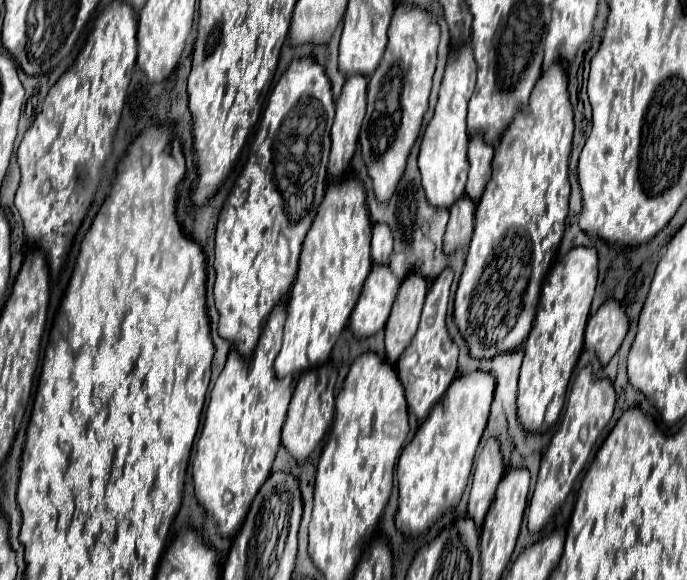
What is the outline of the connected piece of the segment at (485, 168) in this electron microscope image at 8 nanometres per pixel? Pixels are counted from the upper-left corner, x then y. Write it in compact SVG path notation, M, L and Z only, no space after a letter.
M470 138L470 148L468 148L470 174L468 174L468 184L466 184L466 196L470 196L476 204L482 198L482 192L490 180L492 156L494 156L492 146L482 142L482 138Z

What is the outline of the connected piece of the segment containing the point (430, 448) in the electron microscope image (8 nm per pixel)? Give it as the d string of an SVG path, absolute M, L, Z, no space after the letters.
M472 372L456 378L446 390L442 402L434 406L430 416L418 428L412 442L404 448L396 478L400 500L396 510L396 528L406 536L420 536L446 510L454 510L466 490L476 448L488 422L488 412L494 394L494 378L486 372Z

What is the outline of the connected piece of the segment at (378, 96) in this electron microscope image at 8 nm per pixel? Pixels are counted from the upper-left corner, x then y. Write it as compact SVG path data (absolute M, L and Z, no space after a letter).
M396 6L390 30L388 30L388 46L386 54L378 66L378 70L370 78L368 86L368 110L360 130L360 148L362 158L368 168L368 176L374 180L374 194L380 202L388 202L406 170L408 154L420 134L424 114L428 110L428 96L432 90L432 76L436 70L436 56L438 56L438 42L440 42L440 26L432 20L430 12L418 10L416 6Z

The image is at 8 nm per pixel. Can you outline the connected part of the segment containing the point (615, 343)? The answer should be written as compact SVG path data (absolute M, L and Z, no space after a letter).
M608 300L590 316L586 326L584 348L594 350L600 364L606 366L612 356L618 352L624 336L628 332L628 316L622 306L614 300Z

